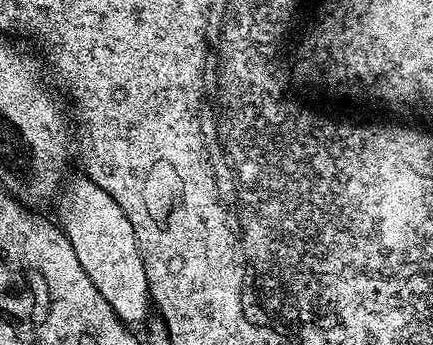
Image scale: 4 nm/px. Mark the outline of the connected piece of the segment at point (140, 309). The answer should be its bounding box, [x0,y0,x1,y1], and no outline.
[57,176,153,328]

